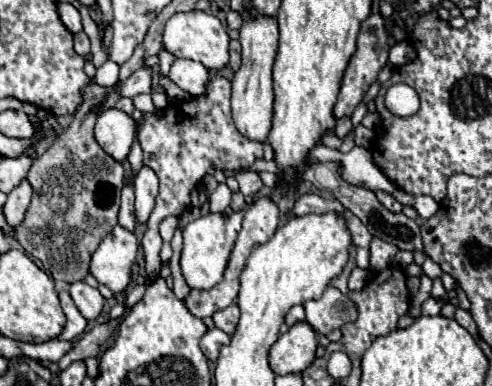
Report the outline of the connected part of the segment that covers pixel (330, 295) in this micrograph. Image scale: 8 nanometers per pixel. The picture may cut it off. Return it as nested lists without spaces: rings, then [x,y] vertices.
[[[328,287],[320,299],[306,301],[304,309],[306,323],[310,323],[318,335],[328,335],[334,329],[340,329],[344,323],[356,319],[354,303],[334,287]]]

